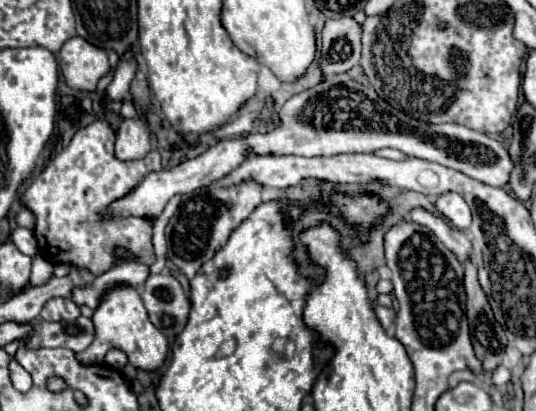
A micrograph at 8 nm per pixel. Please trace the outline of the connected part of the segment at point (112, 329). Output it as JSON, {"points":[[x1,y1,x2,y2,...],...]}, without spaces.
{"points":[[114,286,114,288,106,290,106,294,102,294,100,306,94,310,92,318,94,318,94,326,96,326,96,338,84,352,76,354,76,358,82,364,102,364,104,356,110,348,118,348,118,350,126,352,130,364,136,368,142,368,142,370,156,370,164,364,164,358,168,354,168,340,164,338,164,334,158,328,154,328,138,290,134,290,132,286]]}

